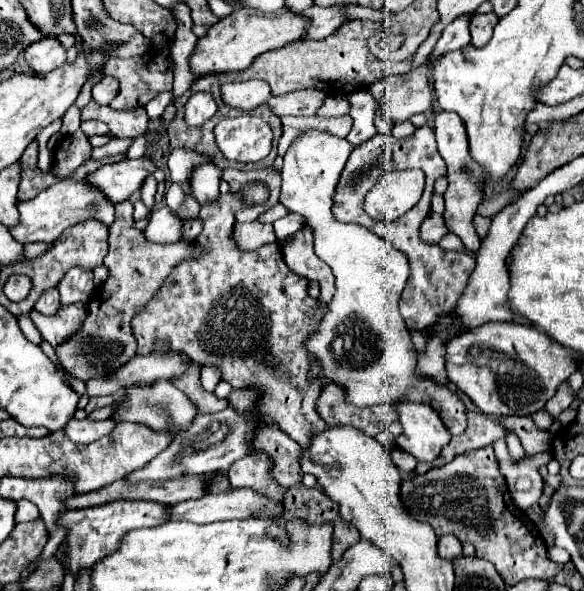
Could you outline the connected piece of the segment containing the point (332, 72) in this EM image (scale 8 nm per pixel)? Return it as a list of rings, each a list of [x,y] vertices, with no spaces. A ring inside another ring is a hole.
[[[348,20],[340,30],[330,34],[324,40],[298,40],[282,46],[278,50],[270,50],[260,54],[250,68],[246,68],[246,80],[262,78],[268,82],[272,96],[280,96],[286,92],[294,92],[300,88],[318,88],[326,94],[350,94],[354,90],[366,88],[384,77],[383,63],[368,52],[366,38],[374,32],[374,24],[368,20]]]

